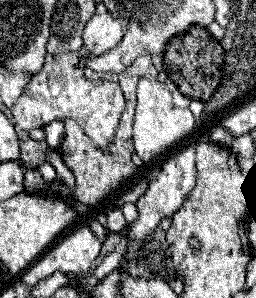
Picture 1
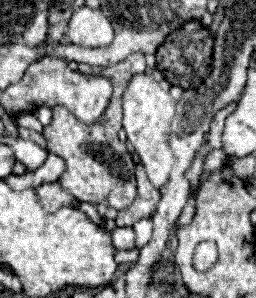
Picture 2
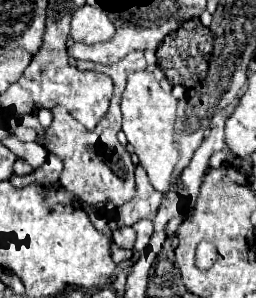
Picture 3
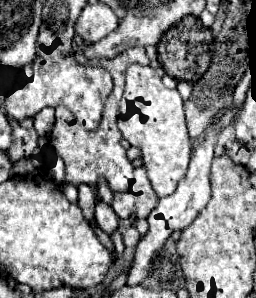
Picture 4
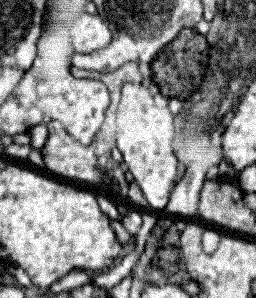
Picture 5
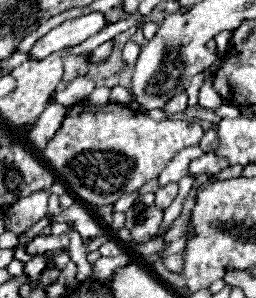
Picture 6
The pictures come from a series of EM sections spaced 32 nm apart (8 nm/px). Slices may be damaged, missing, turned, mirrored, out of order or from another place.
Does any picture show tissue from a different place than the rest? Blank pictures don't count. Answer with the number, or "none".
6

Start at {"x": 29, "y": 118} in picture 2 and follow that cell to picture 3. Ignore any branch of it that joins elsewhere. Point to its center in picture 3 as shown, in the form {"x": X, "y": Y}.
{"x": 31, "y": 121}

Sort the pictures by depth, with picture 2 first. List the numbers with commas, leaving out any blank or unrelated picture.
2, 3, 5, 1, 4

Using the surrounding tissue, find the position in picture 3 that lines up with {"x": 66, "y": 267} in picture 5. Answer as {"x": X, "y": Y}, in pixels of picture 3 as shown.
{"x": 61, "y": 282}

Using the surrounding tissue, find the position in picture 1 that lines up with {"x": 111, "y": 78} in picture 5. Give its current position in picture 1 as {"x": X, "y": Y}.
{"x": 124, "y": 79}

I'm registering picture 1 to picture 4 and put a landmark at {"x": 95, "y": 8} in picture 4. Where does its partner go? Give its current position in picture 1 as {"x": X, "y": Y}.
{"x": 103, "y": 18}

